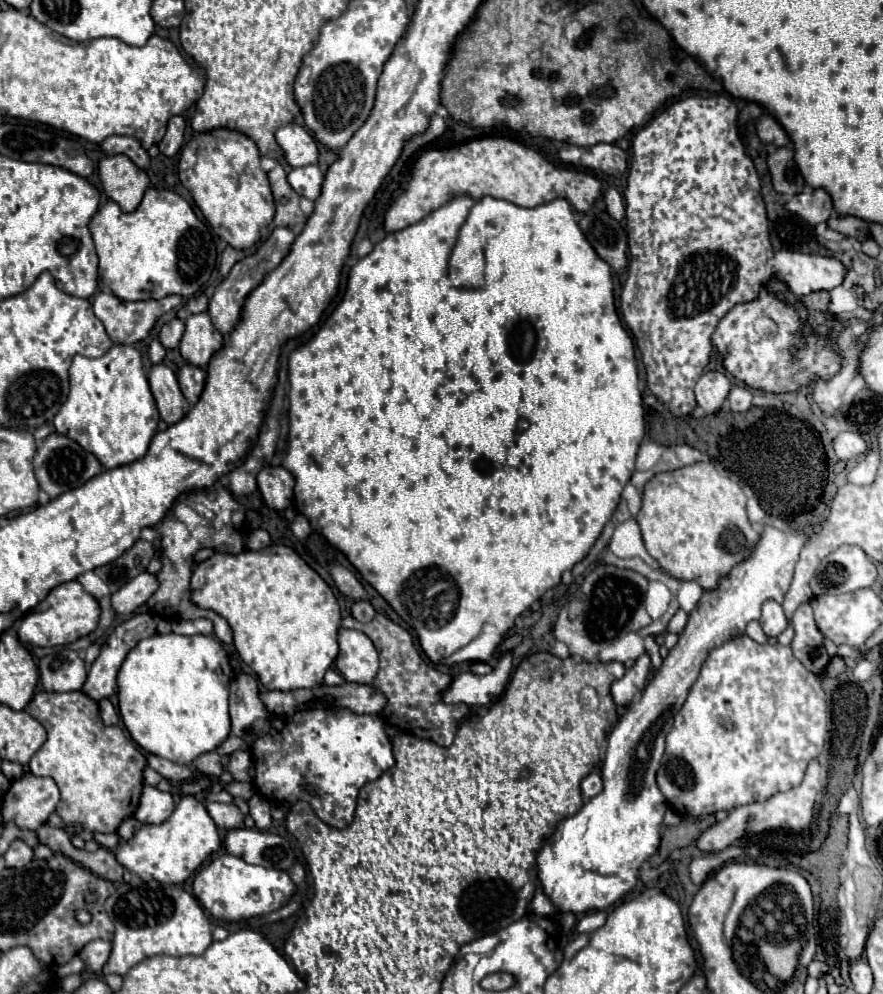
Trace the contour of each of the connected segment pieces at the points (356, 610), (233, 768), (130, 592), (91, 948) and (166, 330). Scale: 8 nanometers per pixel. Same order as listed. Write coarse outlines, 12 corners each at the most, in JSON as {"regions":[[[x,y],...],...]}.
{"regions":[[[358,601],[352,607],[352,617],[370,623],[376,611],[370,603]],[[248,751],[230,755],[228,773],[234,781],[254,781]],[[148,571],[130,579],[112,595],[114,611],[132,613],[158,589]],[[96,939],[80,957],[90,973],[102,975],[112,951],[110,941]],[[172,319],[158,335],[166,349],[178,347],[184,321]]]}

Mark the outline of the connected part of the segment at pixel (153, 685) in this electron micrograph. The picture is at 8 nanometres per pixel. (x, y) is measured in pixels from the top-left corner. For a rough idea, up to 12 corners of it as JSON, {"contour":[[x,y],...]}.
{"contour":[[142,639],[118,671],[132,739],[190,765],[230,733],[224,647]]}

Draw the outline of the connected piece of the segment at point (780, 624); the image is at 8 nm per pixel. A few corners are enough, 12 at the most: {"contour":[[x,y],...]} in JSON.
{"contour":[[776,601],[762,605],[760,625],[768,637],[778,637],[788,619]]}

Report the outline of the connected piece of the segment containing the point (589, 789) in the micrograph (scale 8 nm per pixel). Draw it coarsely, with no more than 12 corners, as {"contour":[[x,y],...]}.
{"contour":[[590,773],[582,781],[582,793],[596,797],[602,791],[602,777]]}

